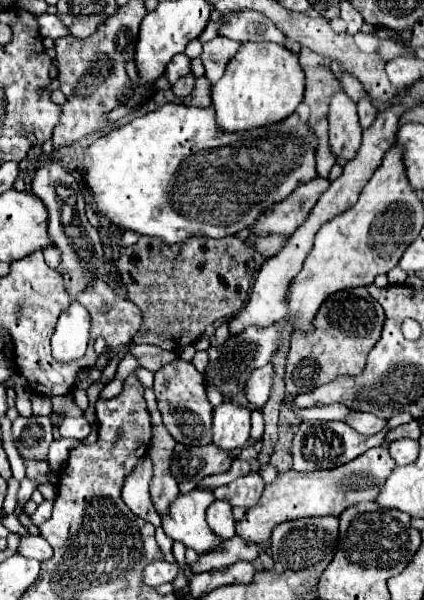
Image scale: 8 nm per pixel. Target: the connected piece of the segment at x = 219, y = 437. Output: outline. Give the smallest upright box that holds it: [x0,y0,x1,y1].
[213,403,251,451]

